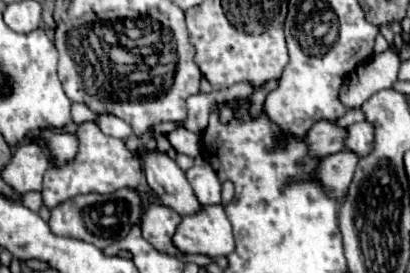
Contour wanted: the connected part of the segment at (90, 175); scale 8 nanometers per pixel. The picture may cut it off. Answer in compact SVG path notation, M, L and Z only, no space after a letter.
M83 121L79 123L75 131L79 139L79 151L73 157L73 161L65 165L49 165L43 179L43 203L53 209L61 201L67 201L79 193L101 193L109 195L119 189L135 189L141 179L141 159L125 147L123 139L109 137L99 131L95 121Z

